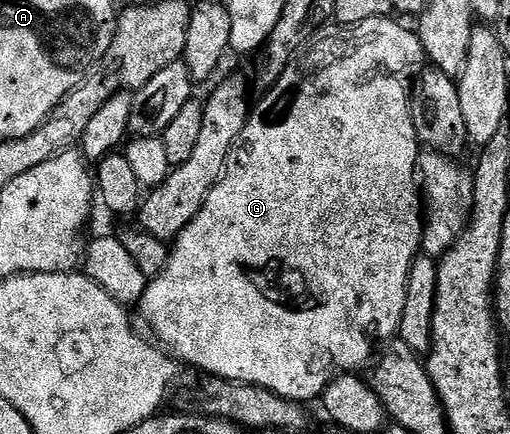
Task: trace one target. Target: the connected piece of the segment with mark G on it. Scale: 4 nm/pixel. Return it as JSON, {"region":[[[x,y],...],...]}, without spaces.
{"region":[[[392,16],[376,17],[358,25],[326,28],[318,32],[308,46],[289,62],[278,81],[266,92],[269,94],[258,105],[256,102],[252,106],[237,144],[229,153],[224,177],[213,188],[211,195],[207,195],[199,215],[195,215],[195,219],[191,219],[191,223],[187,223],[184,231],[172,242],[163,271],[146,284],[145,293],[139,302],[141,317],[149,324],[150,331],[154,333],[152,336],[178,362],[186,361],[202,369],[209,377],[222,377],[225,381],[238,381],[240,385],[263,387],[267,391],[275,391],[275,395],[280,397],[310,403],[316,397],[318,400],[335,378],[361,371],[357,369],[370,368],[369,333],[381,341],[398,336],[403,319],[403,303],[407,299],[409,268],[419,256],[423,228],[423,197],[419,192],[419,142],[409,110],[411,93],[407,81],[405,85],[401,77],[412,78],[418,66],[426,60],[426,55],[416,32],[393,20]]]}

